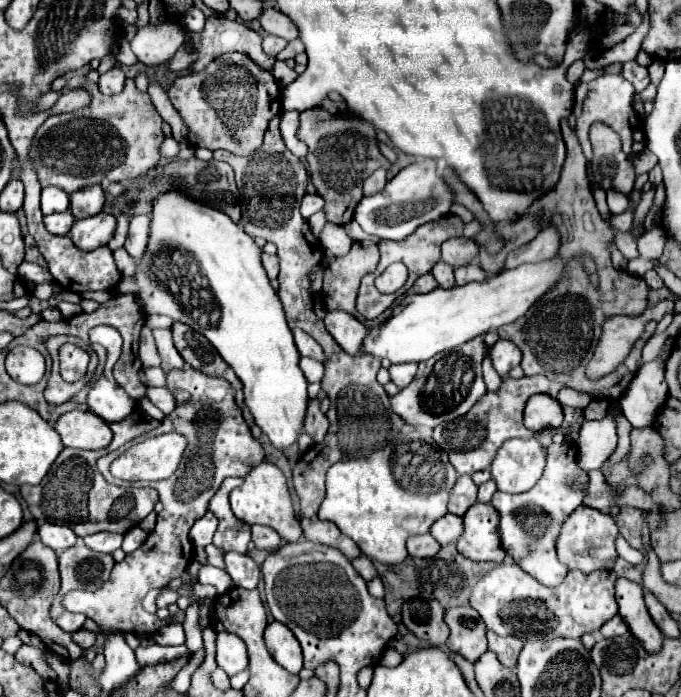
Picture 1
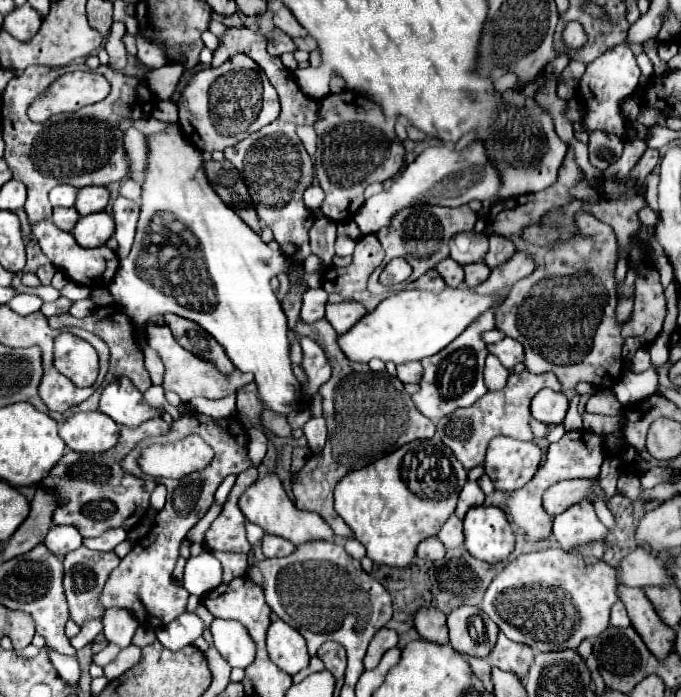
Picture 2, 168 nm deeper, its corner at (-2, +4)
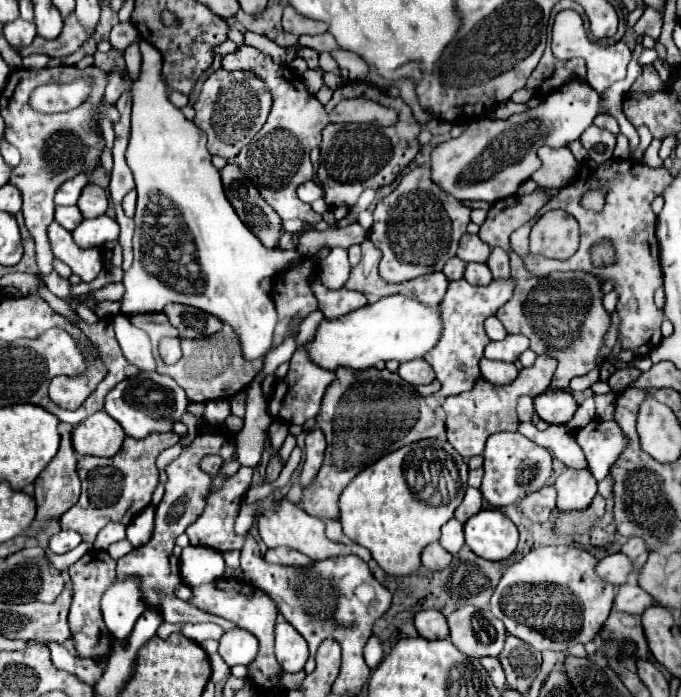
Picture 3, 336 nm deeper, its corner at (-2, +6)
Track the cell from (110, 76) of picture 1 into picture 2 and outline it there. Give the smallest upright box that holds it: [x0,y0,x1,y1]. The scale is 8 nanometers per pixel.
[106,22,126,70]

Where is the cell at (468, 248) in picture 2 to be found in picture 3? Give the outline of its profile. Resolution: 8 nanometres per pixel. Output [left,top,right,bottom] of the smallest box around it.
[458,234,492,262]

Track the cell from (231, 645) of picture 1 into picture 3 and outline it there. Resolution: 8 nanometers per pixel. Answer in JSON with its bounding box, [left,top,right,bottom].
[218,628,258,666]

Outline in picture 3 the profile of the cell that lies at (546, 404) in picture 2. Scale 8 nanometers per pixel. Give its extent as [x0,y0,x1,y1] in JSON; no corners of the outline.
[534,390,578,424]

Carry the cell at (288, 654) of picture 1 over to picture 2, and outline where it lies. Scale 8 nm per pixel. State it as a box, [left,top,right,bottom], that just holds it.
[266,620,310,674]

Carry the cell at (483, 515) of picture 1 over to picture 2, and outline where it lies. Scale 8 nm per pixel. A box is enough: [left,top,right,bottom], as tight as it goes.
[464,506,514,564]

